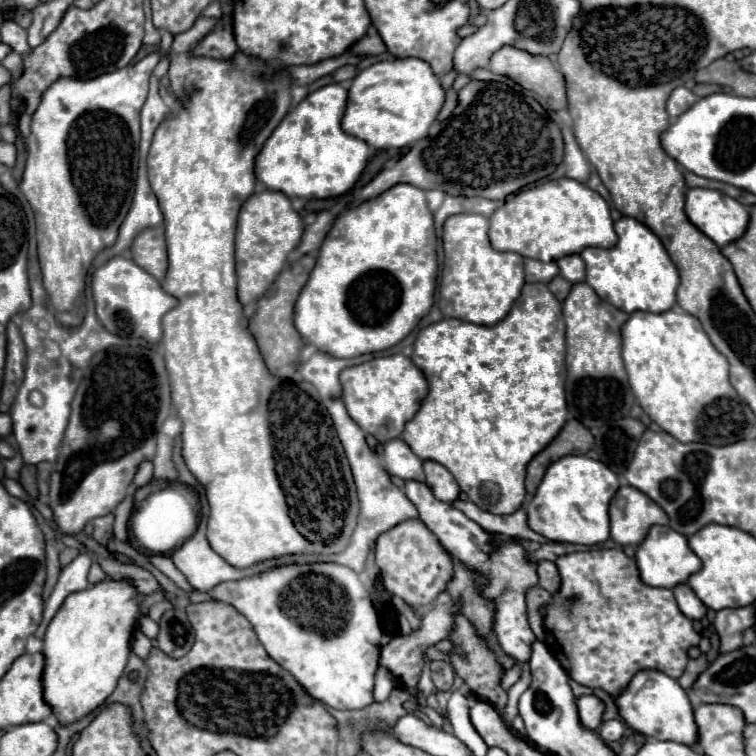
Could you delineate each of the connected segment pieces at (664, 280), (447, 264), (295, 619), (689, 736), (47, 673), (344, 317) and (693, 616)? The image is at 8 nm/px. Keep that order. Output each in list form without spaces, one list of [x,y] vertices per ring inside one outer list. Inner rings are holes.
[[[622,216],[614,224],[614,230],[620,238],[616,246],[582,250],[580,256],[586,262],[586,282],[598,292],[602,300],[628,314],[636,310],[654,314],[670,310],[676,304],[676,288],[680,278],[658,236],[654,236],[650,228],[630,216]]]
[[[454,214],[442,230],[444,268],[442,268],[442,314],[444,318],[466,320],[472,324],[496,324],[510,312],[524,284],[522,256],[498,252],[488,240],[488,218],[478,214]]]
[[[306,564],[306,566],[278,566],[274,570],[268,570],[264,574],[258,574],[258,576],[252,576],[250,580],[238,580],[238,582],[230,582],[230,584],[218,584],[218,588],[214,588],[214,592],[208,592],[212,598],[216,600],[222,600],[222,602],[228,602],[232,604],[236,610],[240,610],[248,620],[250,624],[254,626],[256,634],[258,634],[258,640],[262,642],[262,646],[266,648],[268,656],[272,660],[276,660],[278,664],[282,664],[282,668],[286,668],[304,688],[306,692],[310,692],[310,696],[314,696],[316,700],[320,700],[322,704],[330,706],[330,708],[336,708],[336,710],[356,710],[356,708],[364,708],[368,704],[374,702],[372,698],[372,688],[374,688],[374,672],[378,668],[378,656],[380,656],[380,638],[382,638],[382,630],[380,630],[380,624],[378,624],[378,614],[372,606],[372,600],[370,600],[370,594],[364,590],[358,574],[346,566],[340,566],[340,564]]]
[[[640,670],[624,690],[614,698],[614,704],[622,720],[636,732],[654,738],[654,740],[674,740],[680,744],[692,746],[696,742],[696,722],[688,694],[682,690],[678,680],[666,676],[660,670]]]
[[[102,580],[102,584],[74,592],[64,600],[46,630],[42,648],[44,702],[52,708],[60,726],[82,720],[114,692],[128,662],[138,614],[134,588],[116,580]]]
[[[396,184],[358,206],[346,206],[336,216],[320,246],[316,266],[296,300],[294,326],[304,344],[312,344],[332,358],[356,358],[388,350],[404,340],[432,308],[436,274],[436,234],[426,192],[412,184]]]
[[[678,584],[674,588],[674,596],[676,596],[676,602],[678,602],[680,610],[690,620],[700,620],[706,614],[706,606],[698,600],[698,596],[692,592],[692,588],[688,584]]]

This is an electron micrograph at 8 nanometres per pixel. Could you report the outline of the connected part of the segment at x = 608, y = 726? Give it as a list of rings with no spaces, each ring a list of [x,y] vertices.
[[[608,720],[600,726],[600,738],[610,742],[610,740],[620,740],[624,736],[626,726],[620,720]]]

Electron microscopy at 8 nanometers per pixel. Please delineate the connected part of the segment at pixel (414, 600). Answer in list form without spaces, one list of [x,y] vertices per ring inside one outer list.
[[[404,520],[380,534],[376,540],[376,566],[382,572],[384,588],[400,596],[418,618],[424,616],[424,606],[434,602],[438,594],[442,594],[448,582],[454,578],[454,566],[448,552],[442,548],[438,538],[420,522],[420,520]]]

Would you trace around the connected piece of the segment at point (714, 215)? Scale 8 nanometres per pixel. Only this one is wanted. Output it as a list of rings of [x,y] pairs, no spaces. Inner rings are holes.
[[[706,188],[688,190],[686,216],[718,246],[738,240],[748,226],[748,212],[738,200]]]

